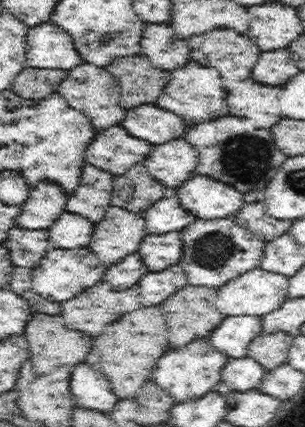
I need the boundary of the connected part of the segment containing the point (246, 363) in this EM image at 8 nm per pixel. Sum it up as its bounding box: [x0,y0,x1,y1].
[222,356,266,393]

